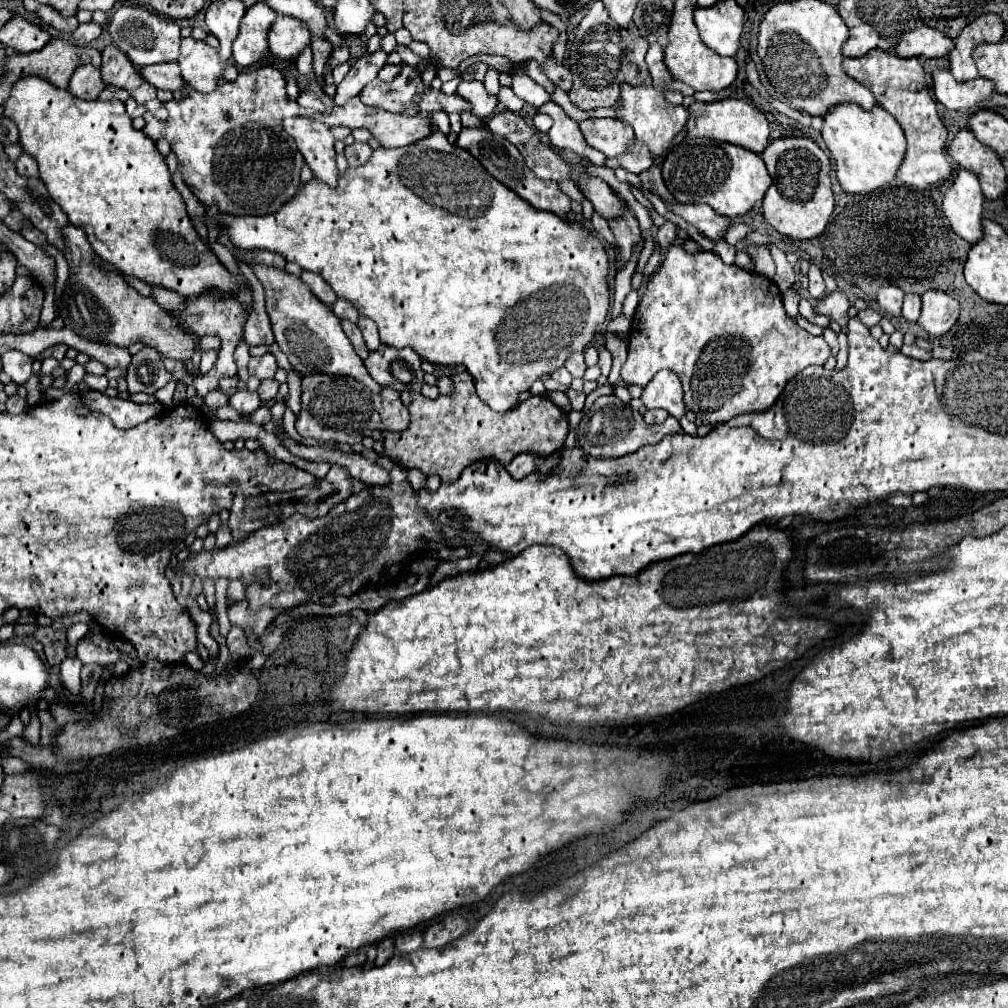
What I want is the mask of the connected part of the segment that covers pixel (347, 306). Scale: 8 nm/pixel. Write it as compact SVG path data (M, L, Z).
M336 300L336 304L332 306L332 312L340 318L340 320L350 320L350 322L358 322L358 312L356 312L356 308L350 304L350 302L346 302L346 300Z

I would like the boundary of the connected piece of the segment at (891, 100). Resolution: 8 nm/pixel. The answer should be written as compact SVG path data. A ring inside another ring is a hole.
M874 50L868 52L862 58L844 58L842 66L848 76L870 88L878 100L878 104L888 110L896 122L902 126L906 140L908 140L908 150L906 158L898 170L898 178L904 184L916 186L916 188L930 188L936 186L944 180L950 178L952 166L946 158L946 138L948 130L944 122L938 116L936 102L932 100L926 84L926 74L924 66L920 64L918 58L898 58L896 54Z

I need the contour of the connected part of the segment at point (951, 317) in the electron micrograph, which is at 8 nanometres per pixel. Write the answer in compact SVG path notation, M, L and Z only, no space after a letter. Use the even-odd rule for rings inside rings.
M928 290L922 294L922 314L918 324L932 336L946 334L958 320L960 306L942 290Z

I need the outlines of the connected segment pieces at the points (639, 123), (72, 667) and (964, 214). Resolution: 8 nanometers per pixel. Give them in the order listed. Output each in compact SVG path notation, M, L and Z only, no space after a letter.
M622 84L622 108L618 108L618 110L599 108L596 110L582 111L570 101L568 92L558 87L552 96L552 100L562 106L566 114L577 123L588 118L622 118L622 122L626 122L626 124L630 124L634 128L636 140L638 142L644 142L648 146L648 150L652 152L652 156L664 154L668 150L670 142L674 140L674 136L684 128L684 124L688 120L688 110L684 106L670 104L666 100L664 92L658 90L658 88L654 88L654 86L628 86L628 84Z
M68 657L59 666L61 683L72 694L80 692L80 668L82 662L77 657Z
M960 170L954 184L944 196L944 214L950 220L952 230L962 236L966 242L976 244L984 236L982 228L982 208L984 196L980 190L978 178L968 172Z

